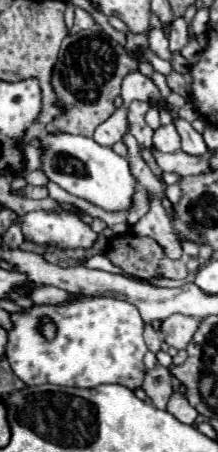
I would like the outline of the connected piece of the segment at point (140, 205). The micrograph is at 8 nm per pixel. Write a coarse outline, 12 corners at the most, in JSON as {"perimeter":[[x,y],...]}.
{"perimeter":[[138,190],[134,196],[134,206],[127,216],[130,226],[144,216],[146,190]]}

